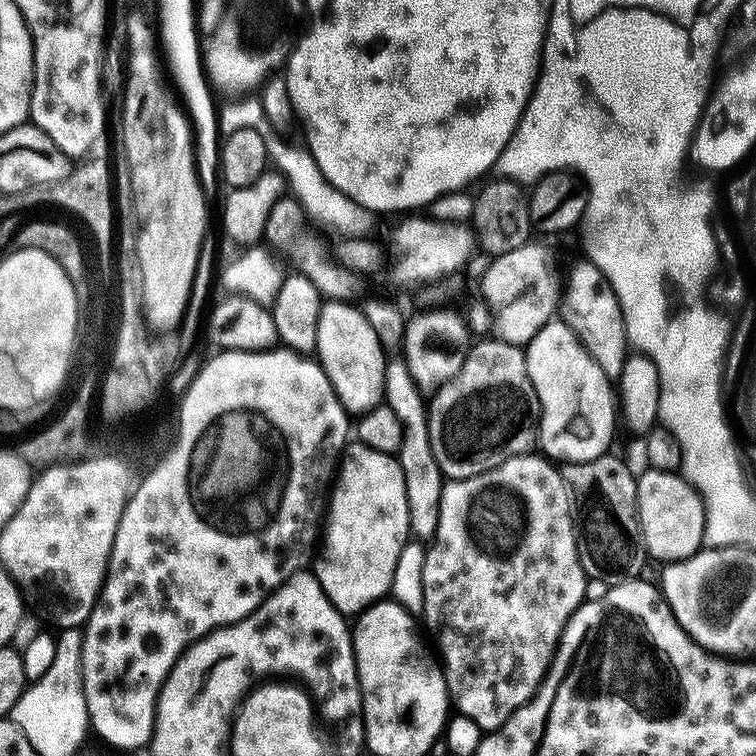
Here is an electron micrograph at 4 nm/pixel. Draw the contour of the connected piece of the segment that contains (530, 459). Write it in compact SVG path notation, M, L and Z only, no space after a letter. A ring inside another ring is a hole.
M540 454L515 456L502 466L494 466L494 470L486 470L474 478L465 480L448 480L442 490L438 530L427 545L422 566L422 598L424 611L422 624L425 629L436 635L436 644L440 647L439 659L442 661L444 681L455 711L459 715L470 718L485 733L495 732L501 728L523 704L528 703L536 695L536 689L545 683L548 667L553 667L556 650L560 647L560 637L569 618L576 613L586 599L584 591L590 587L584 575L578 550L576 549L576 522L574 519L574 496L568 490L568 483L562 478L560 468L553 461Z

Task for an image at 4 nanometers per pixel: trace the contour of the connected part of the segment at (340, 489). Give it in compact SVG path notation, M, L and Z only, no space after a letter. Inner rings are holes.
M359 442L349 443L341 455L338 471L330 488L322 543L314 560L314 571L322 590L326 590L326 598L330 598L332 605L345 618L355 618L371 604L385 599L392 590L394 566L398 566L398 558L409 540L406 478L402 478L399 459L393 453L374 450Z

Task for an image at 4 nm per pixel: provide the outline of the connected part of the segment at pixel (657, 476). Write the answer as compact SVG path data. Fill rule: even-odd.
M648 467L641 476L636 477L636 513L640 519L640 533L644 539L644 551L659 562L685 560L699 552L704 544L704 503L689 480L679 471L663 472Z

